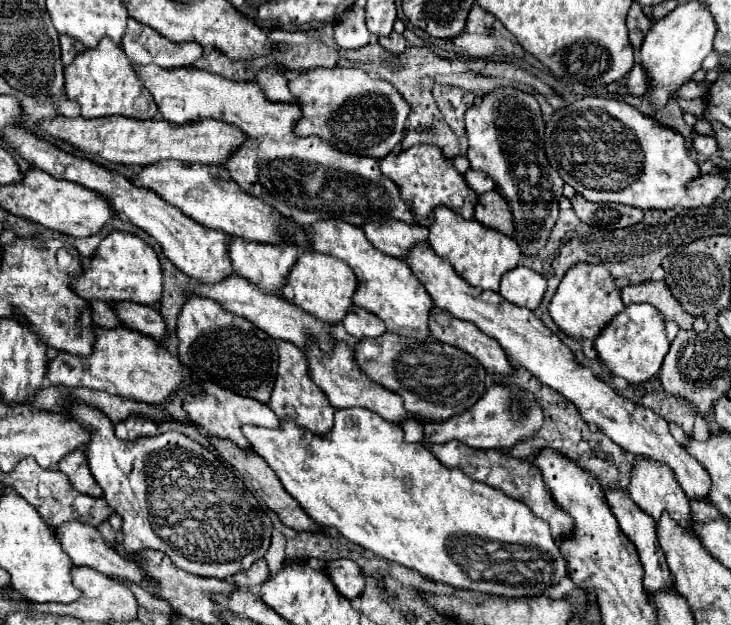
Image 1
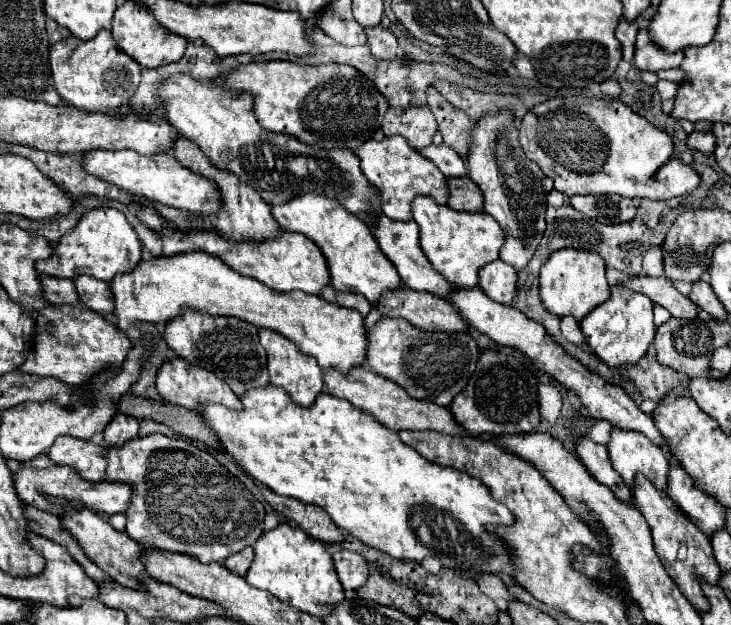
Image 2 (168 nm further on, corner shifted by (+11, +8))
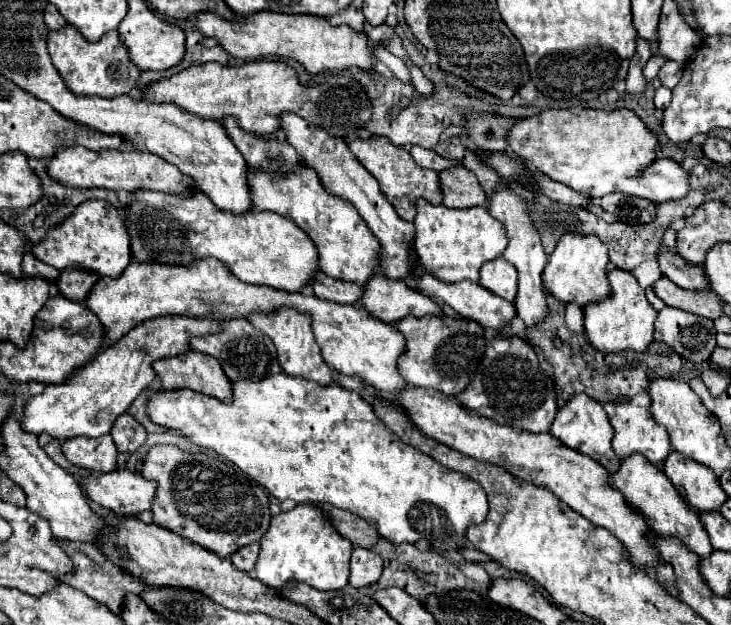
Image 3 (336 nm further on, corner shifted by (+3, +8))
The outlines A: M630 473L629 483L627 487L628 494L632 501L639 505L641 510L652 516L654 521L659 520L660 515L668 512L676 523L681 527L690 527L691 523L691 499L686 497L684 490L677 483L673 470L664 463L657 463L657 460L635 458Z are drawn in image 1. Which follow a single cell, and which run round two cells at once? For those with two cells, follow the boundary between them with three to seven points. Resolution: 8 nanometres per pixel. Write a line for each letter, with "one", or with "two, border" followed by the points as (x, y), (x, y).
A: one

